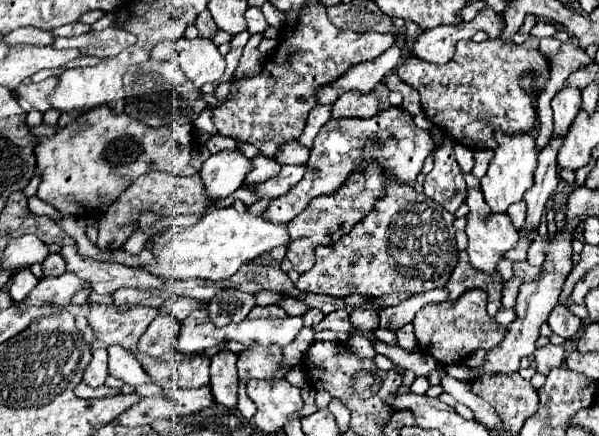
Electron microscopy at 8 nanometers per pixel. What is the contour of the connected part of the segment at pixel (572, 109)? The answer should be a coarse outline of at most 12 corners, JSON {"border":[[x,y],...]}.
{"border":[[564,87],[552,99],[552,139],[564,137],[578,109],[580,91]]}

